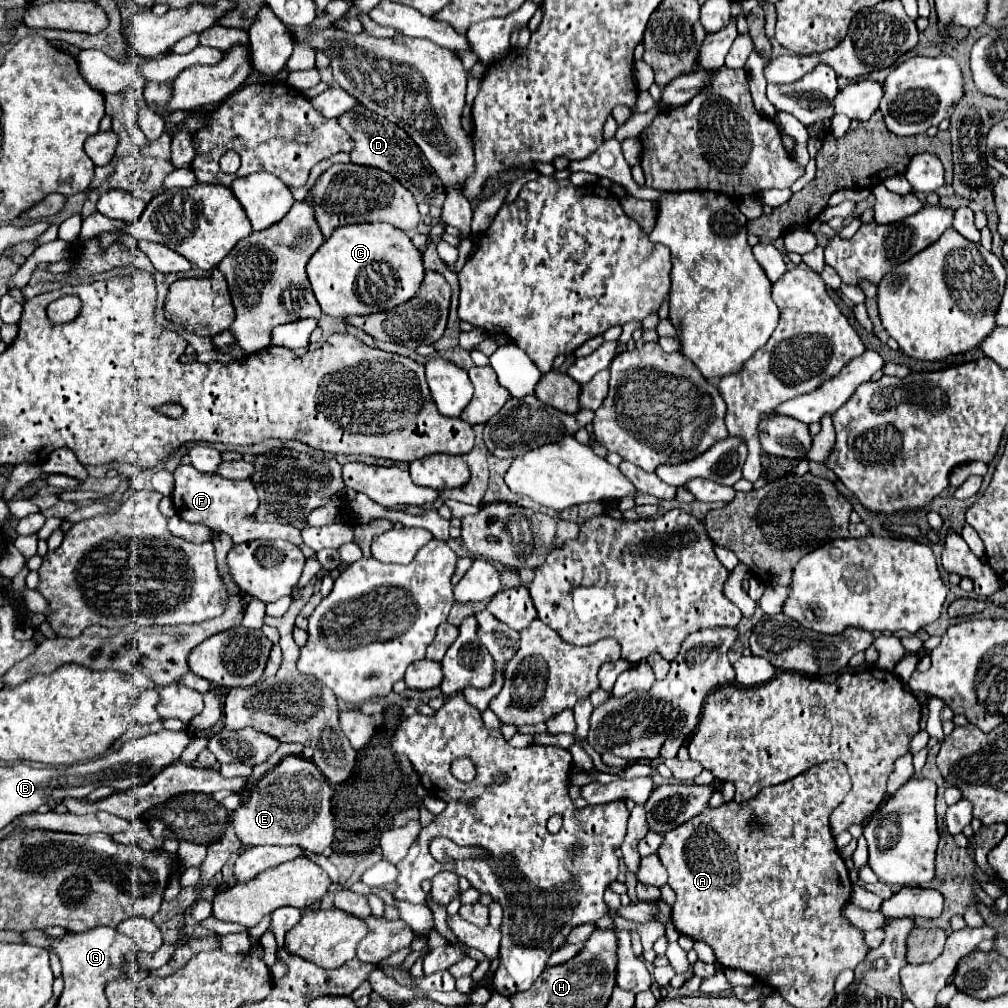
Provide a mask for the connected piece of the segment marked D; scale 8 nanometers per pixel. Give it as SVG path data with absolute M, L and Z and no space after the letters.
M359 104L357 110L339 116L337 120L355 142L355 148L351 150L351 162L363 166L375 166L393 174L399 182L403 182L403 186L407 186L415 194L415 200L419 204L425 202L425 204L435 204L439 208L443 206L445 202L443 182L439 180L435 170L429 166L427 158L423 158L423 152L415 146L415 142L407 136L405 130L395 126L393 122L387 122L385 118L371 114L371 110L367 110L363 104Z

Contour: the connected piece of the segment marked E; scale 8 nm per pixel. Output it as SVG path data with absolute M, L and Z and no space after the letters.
M287 756L249 790L249 798L233 812L233 828L241 846L297 844L313 854L321 854L335 836L331 800L333 788L311 760Z

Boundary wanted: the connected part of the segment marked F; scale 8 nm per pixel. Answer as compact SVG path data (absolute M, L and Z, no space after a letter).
M179 464L174 476L174 491L172 494L175 510L181 518L187 522L201 522L209 526L213 532L223 532L233 538L235 544L247 542L247 540L273 540L281 538L295 546L303 546L301 530L291 524L277 524L277 522L257 522L251 520L251 514L259 506L259 498L255 492L255 486L251 486L249 480L229 480L221 478L217 474L203 474L195 470L191 464Z

